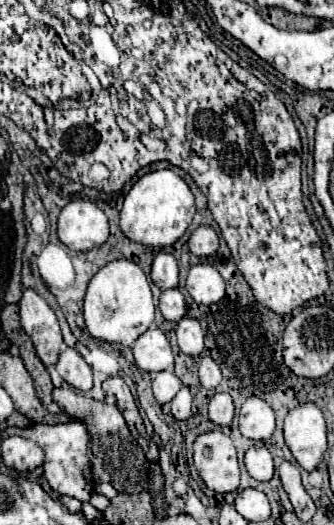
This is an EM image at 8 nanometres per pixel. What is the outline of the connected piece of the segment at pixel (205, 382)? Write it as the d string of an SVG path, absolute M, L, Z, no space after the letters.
M203 357L199 363L199 381L205 389L215 389L221 383L221 369L211 357Z

